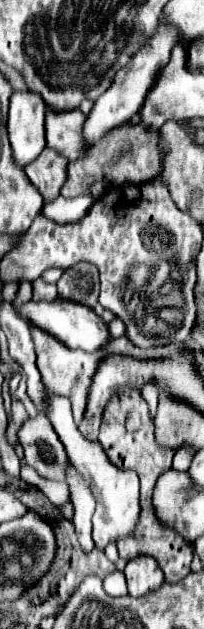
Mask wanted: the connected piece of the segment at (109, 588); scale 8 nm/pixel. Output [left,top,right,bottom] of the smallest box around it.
[104,571,128,597]

